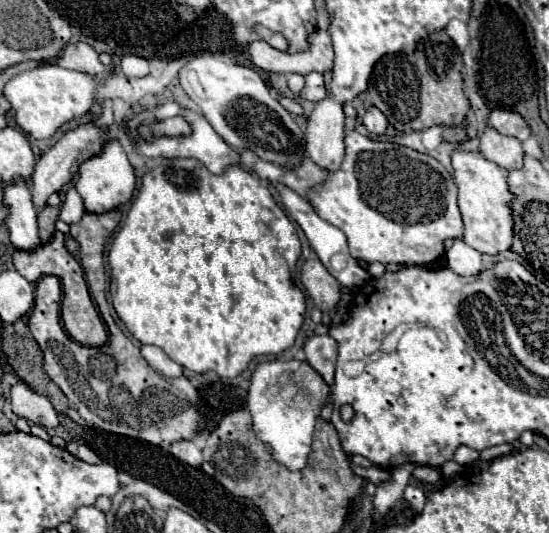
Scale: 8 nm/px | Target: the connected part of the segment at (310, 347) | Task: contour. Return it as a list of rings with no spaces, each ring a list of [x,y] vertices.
[[[313,335],[305,343],[305,355],[307,363],[321,373],[321,377],[333,385],[333,375],[335,375],[335,361],[337,361],[337,341],[331,335]]]

